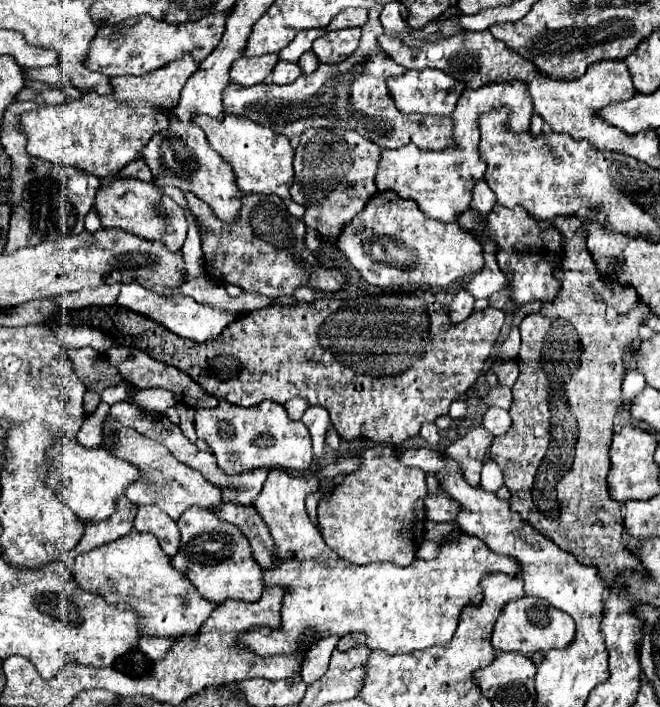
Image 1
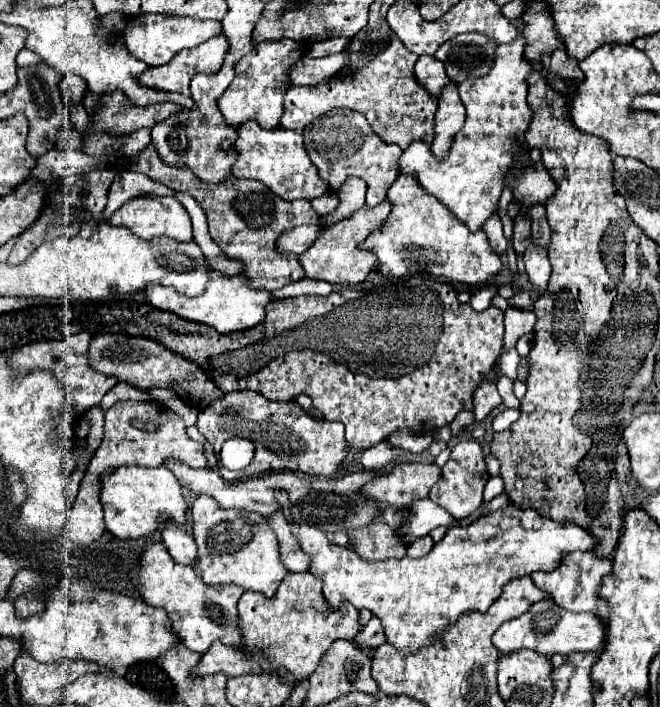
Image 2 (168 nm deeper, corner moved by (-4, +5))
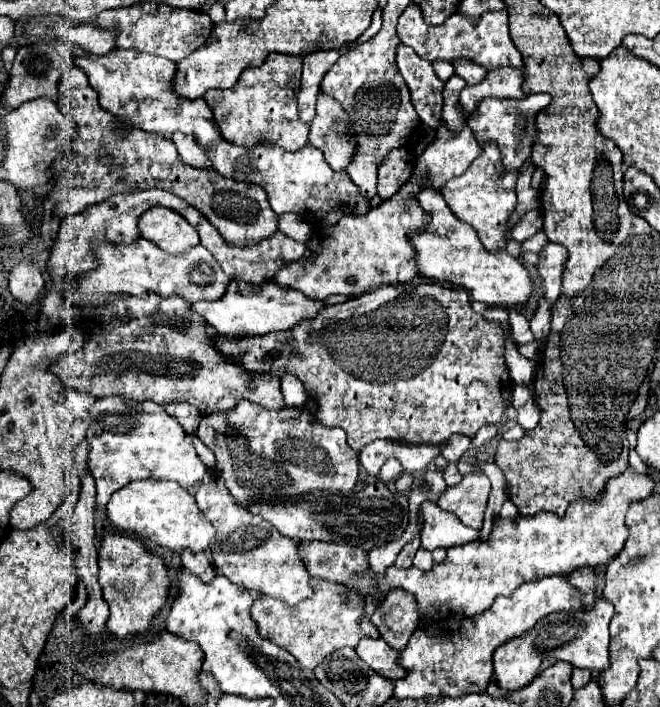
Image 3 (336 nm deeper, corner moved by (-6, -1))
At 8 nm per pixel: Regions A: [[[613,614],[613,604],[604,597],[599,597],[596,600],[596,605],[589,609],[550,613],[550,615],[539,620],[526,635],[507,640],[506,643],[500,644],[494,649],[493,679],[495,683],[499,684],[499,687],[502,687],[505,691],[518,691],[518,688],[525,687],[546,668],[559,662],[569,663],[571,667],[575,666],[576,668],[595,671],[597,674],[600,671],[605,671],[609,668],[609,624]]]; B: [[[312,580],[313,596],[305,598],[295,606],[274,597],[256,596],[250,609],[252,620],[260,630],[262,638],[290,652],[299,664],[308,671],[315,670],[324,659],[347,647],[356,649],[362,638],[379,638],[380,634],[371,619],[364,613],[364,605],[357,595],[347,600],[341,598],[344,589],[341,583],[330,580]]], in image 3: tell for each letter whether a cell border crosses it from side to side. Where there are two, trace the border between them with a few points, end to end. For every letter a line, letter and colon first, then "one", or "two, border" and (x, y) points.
A: one
B: one

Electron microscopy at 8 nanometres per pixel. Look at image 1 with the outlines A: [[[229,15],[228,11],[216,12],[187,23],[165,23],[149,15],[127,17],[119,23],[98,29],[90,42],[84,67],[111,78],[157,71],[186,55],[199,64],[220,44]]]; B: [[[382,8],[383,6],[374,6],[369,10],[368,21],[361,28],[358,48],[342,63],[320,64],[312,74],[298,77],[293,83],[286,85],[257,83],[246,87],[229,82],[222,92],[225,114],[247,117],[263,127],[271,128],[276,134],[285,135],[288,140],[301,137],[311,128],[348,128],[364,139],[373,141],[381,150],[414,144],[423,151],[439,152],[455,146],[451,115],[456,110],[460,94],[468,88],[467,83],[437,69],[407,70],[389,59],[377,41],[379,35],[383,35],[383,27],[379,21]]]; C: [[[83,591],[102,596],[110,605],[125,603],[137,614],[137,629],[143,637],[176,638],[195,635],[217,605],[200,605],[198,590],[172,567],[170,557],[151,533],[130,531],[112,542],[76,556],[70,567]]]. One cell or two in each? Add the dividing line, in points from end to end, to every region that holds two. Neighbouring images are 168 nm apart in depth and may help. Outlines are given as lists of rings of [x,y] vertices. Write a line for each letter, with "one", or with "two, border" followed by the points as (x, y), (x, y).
A: one
B: two, border (406, 70), (389, 75), (384, 80), (395, 106), (403, 113), (450, 116)
C: one

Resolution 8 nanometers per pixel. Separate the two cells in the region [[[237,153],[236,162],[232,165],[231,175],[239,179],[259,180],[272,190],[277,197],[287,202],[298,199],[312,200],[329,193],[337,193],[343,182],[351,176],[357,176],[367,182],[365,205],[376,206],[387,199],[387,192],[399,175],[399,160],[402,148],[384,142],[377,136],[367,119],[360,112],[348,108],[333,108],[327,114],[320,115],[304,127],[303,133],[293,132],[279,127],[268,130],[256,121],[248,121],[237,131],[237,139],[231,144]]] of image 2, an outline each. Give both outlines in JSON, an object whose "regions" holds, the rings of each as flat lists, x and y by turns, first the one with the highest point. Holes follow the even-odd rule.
{"regions":[[[333,108,306,125,303,137,310,159,320,177,328,182,331,193,337,193,348,177,357,176,367,182,365,205,373,207,387,199,387,192,399,175,402,148,377,136,363,114,348,108]],[[248,121,240,126,237,139,231,145,237,153,236,162,231,168,234,178,259,180,277,197,287,202,298,199,310,201,331,193,328,182,320,177,316,165,310,159,301,132,296,133,283,127,268,130,256,121]]]}

